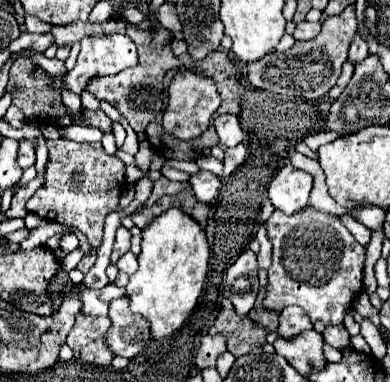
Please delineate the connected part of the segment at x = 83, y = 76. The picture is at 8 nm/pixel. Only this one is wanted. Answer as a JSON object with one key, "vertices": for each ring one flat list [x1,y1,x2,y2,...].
{"vertices":[[115,34,103,37,85,37,80,41,80,54,78,54,78,64,74,70,68,72,66,78,54,78,54,84,58,90,68,88,76,94,82,94,88,86,88,82,96,76,114,76,138,62,136,56,136,46,129,37,122,34]]}

